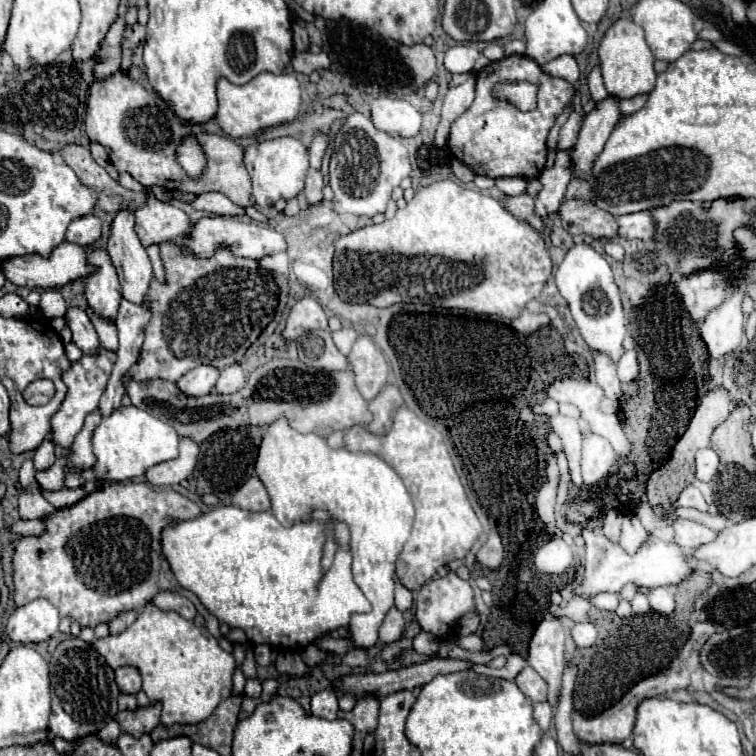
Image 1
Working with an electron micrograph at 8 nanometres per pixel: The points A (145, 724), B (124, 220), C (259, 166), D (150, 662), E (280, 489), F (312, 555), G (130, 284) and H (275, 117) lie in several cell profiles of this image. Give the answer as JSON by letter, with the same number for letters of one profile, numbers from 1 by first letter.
{"A":1,"B":2,"C":3,"D":4,"E":5,"F":6,"G":2,"H":7}

